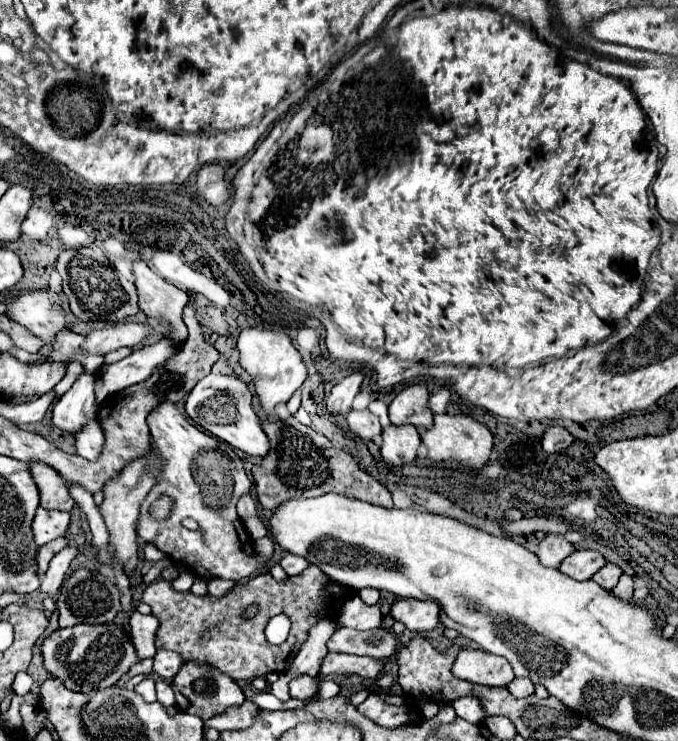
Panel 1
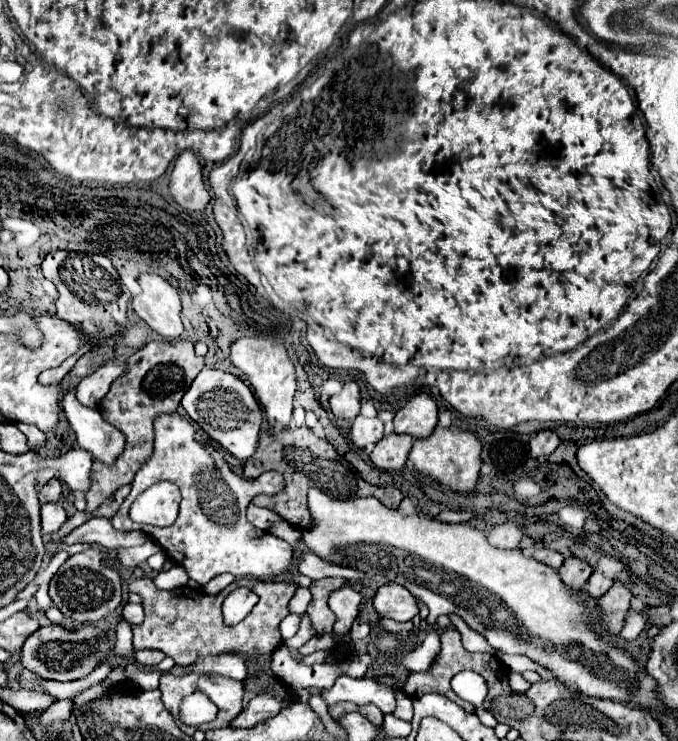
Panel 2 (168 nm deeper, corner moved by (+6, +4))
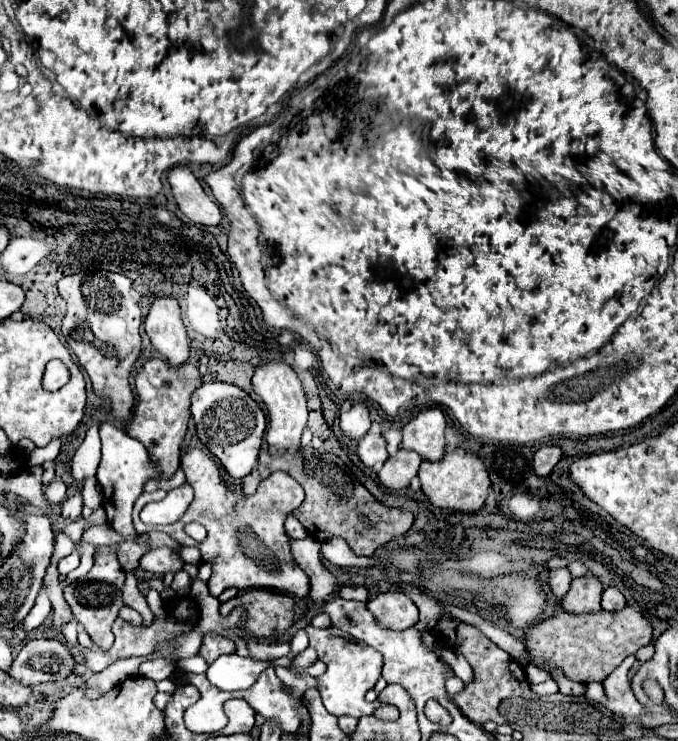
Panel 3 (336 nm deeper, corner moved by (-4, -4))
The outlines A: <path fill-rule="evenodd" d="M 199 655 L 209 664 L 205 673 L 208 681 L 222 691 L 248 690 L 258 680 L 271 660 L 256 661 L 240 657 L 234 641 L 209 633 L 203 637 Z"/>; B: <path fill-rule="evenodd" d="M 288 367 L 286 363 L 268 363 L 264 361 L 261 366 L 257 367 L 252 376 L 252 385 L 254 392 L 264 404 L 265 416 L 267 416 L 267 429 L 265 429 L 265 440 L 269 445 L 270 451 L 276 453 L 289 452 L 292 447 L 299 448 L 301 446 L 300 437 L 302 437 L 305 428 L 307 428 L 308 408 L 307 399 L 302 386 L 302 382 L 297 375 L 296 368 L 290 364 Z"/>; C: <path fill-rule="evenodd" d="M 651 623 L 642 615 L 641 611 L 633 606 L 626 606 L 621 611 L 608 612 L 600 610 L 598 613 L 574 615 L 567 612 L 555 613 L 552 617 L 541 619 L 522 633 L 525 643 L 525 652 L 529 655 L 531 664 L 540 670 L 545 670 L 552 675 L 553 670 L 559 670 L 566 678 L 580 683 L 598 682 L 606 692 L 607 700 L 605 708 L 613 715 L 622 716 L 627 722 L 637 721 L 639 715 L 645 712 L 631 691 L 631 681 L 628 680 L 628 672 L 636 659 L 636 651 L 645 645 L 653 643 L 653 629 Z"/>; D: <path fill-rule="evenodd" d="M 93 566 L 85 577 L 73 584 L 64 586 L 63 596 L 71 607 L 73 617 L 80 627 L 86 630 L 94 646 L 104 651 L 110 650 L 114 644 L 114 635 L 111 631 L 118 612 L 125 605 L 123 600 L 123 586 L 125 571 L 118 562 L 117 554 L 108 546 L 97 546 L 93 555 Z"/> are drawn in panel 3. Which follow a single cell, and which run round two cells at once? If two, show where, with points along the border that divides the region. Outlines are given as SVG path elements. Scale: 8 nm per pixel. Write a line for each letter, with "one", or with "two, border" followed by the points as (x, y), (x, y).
A: two, border (236, 652), (221, 654), (209, 664)
B: one
C: two, border (634, 655), (630, 654), (627, 656), (600, 682)
D: one

